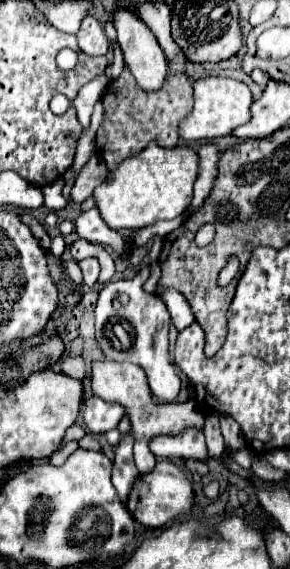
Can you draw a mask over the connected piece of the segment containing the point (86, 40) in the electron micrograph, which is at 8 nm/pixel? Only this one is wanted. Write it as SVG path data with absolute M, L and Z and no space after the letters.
M85 16L85 20L81 22L81 28L77 32L77 44L89 56L103 56L109 48L109 40L103 32L103 26L93 16Z

